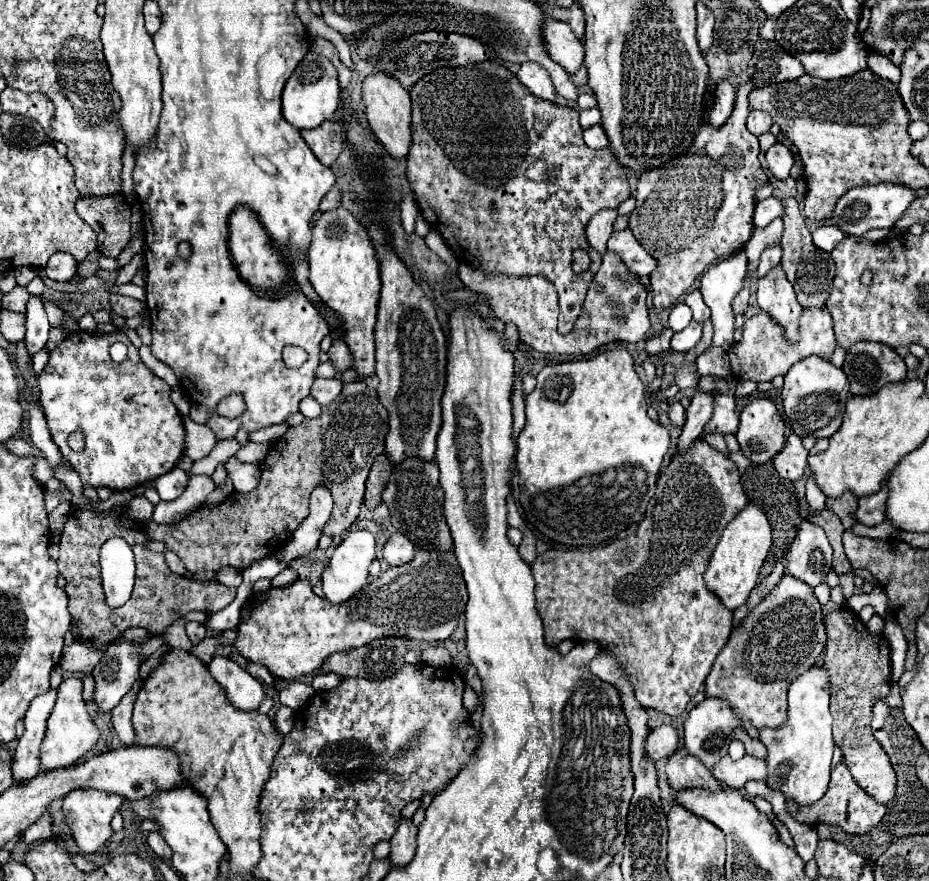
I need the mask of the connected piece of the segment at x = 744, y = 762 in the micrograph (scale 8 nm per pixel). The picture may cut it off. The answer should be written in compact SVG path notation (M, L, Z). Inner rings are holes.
M728 755L722 757L712 769L710 773L714 775L716 781L720 781L722 785L740 789L744 787L746 781L750 779L760 779L764 781L764 773L766 773L766 761L764 759L756 759L750 755L744 755L738 761L732 761Z

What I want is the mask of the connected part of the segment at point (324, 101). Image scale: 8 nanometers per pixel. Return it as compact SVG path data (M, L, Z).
M308 51L284 85L282 115L298 131L316 129L316 125L322 125L324 121L332 119L334 111L338 109L338 95L340 95L340 87L338 87L338 73L334 65L324 55Z

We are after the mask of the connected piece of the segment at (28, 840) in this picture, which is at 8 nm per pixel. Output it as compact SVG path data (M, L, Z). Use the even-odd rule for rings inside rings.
M48 811L40 817L40 821L36 821L34 825L30 825L30 827L26 829L26 833L24 833L24 843L26 843L26 845L32 845L32 843L36 843L36 841L44 841L46 837L52 837L52 817L50 817Z

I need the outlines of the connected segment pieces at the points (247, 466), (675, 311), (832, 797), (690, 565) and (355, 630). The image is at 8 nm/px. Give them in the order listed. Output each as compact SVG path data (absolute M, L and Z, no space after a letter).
M230 457L226 459L224 467L234 489L240 493L248 493L256 487L256 481L260 481L260 467L254 463L240 463L236 457Z
M676 303L676 305L672 307L672 311L670 311L668 327L670 327L674 333L678 333L678 331L682 331L690 321L692 321L690 309L688 309L684 303Z
M840 763L834 771L832 771L832 779L830 779L830 785L828 785L828 791L826 795L816 801L814 805L810 807L798 807L794 801L788 801L788 811L790 815L800 821L800 823L808 823L808 825L818 825L818 823L830 823L830 825L840 825L846 833L854 833L854 835L862 835L866 833L868 829L876 827L884 813L886 813L886 805L878 803L872 795L868 795L850 775L848 767L844 763Z
M704 439L696 441L684 457L674 457L658 477L656 495L648 503L646 515L630 541L626 537L586 553L550 549L536 557L532 573L536 579L536 607L544 621L546 643L550 647L556 647L564 639L598 643L600 653L614 655L616 661L624 665L626 679L640 705L658 709L670 717L682 715L706 681L716 655L726 645L732 631L732 611L724 609L720 599L706 591L704 569L724 527L746 505L748 497L740 485L736 465L704 443Z
M418 549L414 561L402 567L386 569L380 577L372 579L366 587L362 587L360 593L356 593L340 605L332 605L328 599L318 597L312 591L312 583L308 577L296 579L288 587L272 587L264 593L252 593L248 601L242 605L242 619L238 625L238 637L234 641L234 647L250 663L264 665L274 679L292 681L296 677L318 673L322 661L330 653L358 649L380 637L400 635L408 639L422 639L428 643L446 641L450 639L460 615L464 613L468 601L466 595L466 583L462 579L462 571L458 567L454 553L430 553Z

